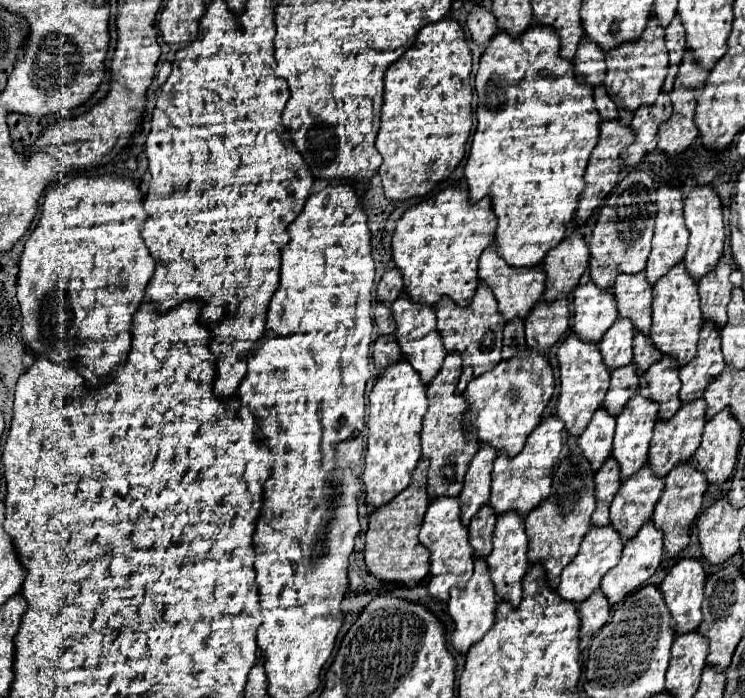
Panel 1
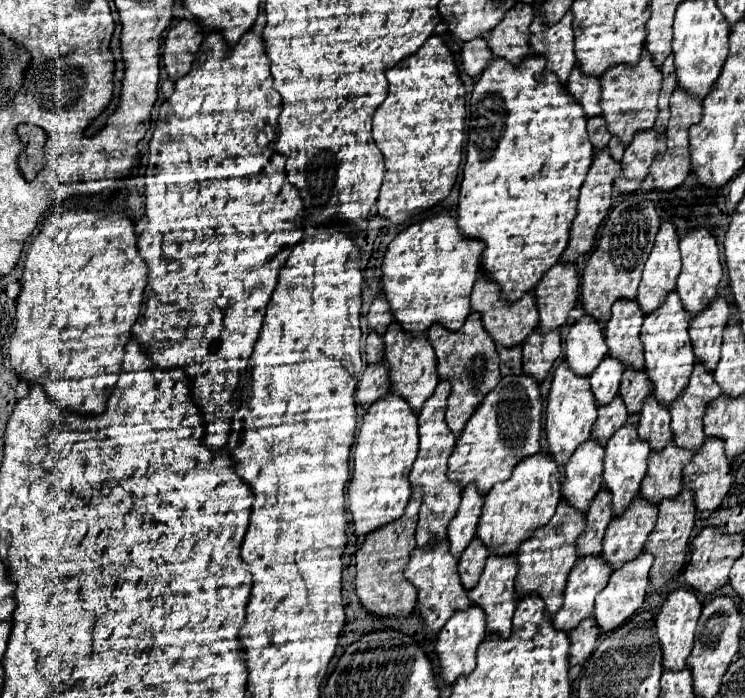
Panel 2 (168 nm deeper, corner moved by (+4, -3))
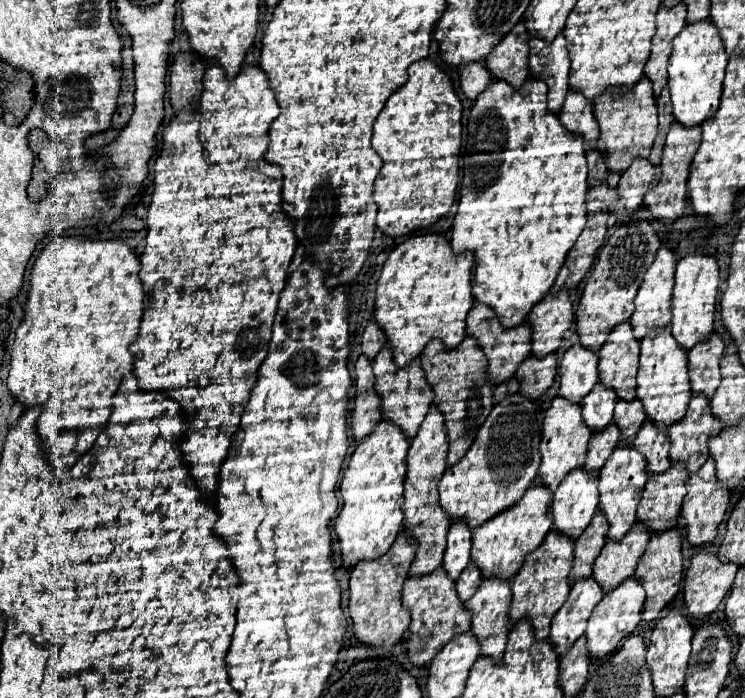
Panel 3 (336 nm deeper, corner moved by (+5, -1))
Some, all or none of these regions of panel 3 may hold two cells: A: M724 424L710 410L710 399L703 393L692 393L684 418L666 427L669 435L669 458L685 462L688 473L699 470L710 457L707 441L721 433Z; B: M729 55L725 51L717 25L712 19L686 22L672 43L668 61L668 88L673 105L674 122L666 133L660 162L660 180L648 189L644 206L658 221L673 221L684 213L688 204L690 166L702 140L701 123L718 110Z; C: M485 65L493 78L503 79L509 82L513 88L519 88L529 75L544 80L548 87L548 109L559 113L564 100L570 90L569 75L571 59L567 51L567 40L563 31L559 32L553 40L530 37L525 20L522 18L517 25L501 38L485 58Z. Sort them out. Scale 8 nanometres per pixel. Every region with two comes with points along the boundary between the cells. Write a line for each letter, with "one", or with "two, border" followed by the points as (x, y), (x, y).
A: one
B: two, border (674, 121), (679, 121), (684, 125), (699, 125)
C: two, border (529, 36), (527, 40), (529, 49), (527, 62), (530, 74)

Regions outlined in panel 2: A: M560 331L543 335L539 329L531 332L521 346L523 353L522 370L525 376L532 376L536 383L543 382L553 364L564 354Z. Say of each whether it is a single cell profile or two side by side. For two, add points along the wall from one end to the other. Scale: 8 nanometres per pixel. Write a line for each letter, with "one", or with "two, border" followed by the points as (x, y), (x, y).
A: one

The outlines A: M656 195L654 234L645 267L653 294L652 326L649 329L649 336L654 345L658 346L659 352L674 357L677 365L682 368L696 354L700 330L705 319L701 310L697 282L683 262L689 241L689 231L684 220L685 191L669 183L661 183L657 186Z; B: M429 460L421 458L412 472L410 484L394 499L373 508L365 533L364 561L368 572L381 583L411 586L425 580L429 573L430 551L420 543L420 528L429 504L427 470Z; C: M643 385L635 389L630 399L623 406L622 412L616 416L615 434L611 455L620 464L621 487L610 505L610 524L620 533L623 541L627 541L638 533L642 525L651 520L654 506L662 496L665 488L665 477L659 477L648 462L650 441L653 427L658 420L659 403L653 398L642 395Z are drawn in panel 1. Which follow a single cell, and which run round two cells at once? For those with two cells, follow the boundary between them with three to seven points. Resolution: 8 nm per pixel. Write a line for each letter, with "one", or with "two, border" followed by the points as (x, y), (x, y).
A: two, border (682, 261), (676, 262), (652, 284)
B: one
C: two, border (647, 462), (634, 472), (621, 480)

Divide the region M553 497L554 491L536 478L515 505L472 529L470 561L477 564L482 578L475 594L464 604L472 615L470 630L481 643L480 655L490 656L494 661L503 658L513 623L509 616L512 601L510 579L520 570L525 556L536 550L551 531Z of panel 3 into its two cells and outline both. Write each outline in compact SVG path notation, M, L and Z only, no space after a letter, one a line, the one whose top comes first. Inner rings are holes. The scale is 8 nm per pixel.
M536 478L515 505L472 529L470 561L477 564L482 577L497 576L510 581L517 574L525 556L540 546L553 527L553 497L554 491Z
M489 576L481 578L480 586L477 587L475 594L464 602L472 615L470 630L481 643L480 655L490 656L494 661L500 661L503 658L505 647L507 647L508 634L513 623L509 616L511 601L510 581Z

